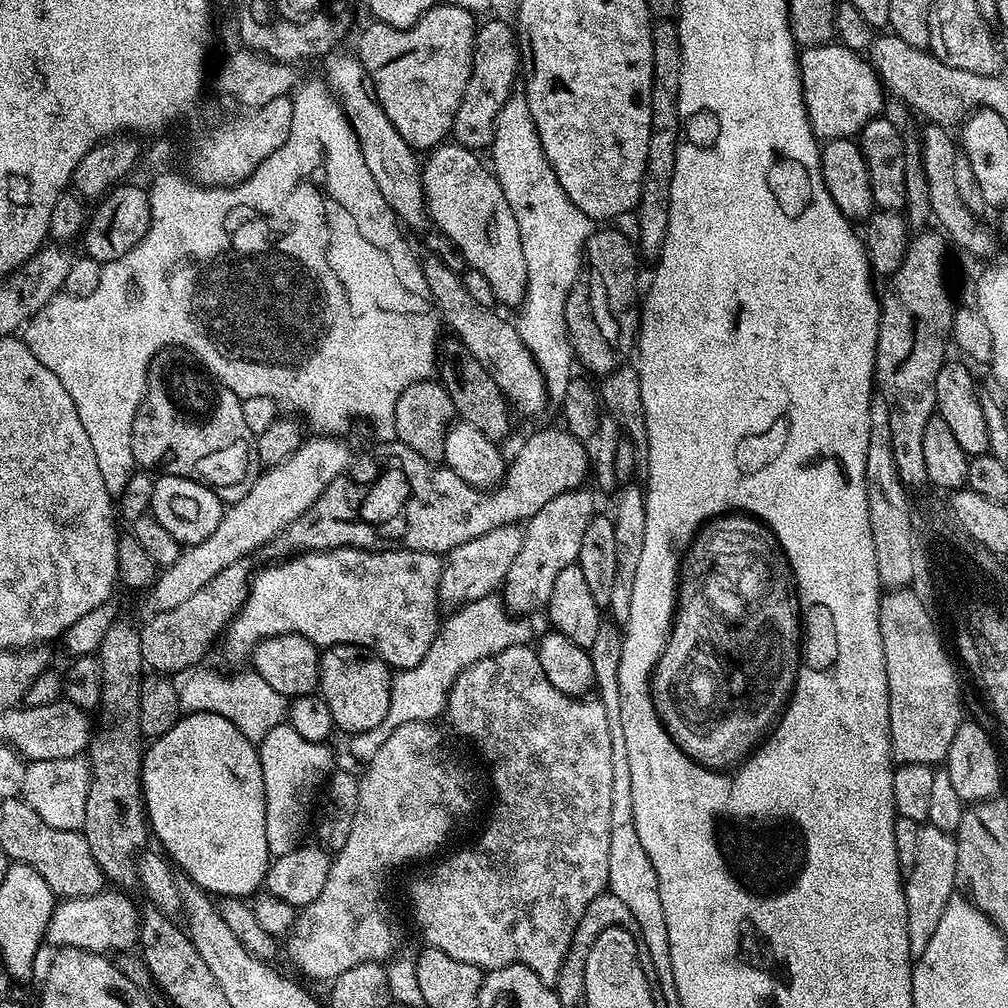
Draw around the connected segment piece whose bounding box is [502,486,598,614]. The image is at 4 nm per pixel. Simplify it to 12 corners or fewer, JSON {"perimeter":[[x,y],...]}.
{"perimeter":[[581,486],[527,521],[502,585],[509,612],[541,611],[598,512]]}

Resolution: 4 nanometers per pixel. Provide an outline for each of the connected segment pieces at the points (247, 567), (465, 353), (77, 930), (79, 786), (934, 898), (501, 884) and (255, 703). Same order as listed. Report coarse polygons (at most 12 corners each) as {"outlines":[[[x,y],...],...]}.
{"outlines":[[[245,558],[140,628],[153,673],[184,674],[248,600]],[[458,340],[438,376],[456,416],[497,444],[510,432],[508,399]],[[127,891],[61,899],[53,949],[135,949],[141,909]],[[83,755],[34,760],[20,796],[58,830],[86,822]],[[925,823],[904,881],[913,958],[957,891],[955,835]],[[535,647],[454,682],[484,833],[412,884],[429,948],[555,985],[608,887],[599,699]],[[254,670],[193,671],[185,713],[226,718],[259,742],[286,720],[286,697]]]}

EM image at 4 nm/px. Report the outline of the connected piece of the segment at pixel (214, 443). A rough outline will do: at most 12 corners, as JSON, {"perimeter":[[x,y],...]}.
{"perimeter":[[153,363],[141,469],[236,488],[254,464],[240,397]]}

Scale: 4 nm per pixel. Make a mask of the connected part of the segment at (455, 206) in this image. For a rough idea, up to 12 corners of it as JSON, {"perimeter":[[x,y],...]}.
{"perimeter":[[455,142],[422,164],[428,219],[497,305],[519,309],[526,258],[510,197]]}

